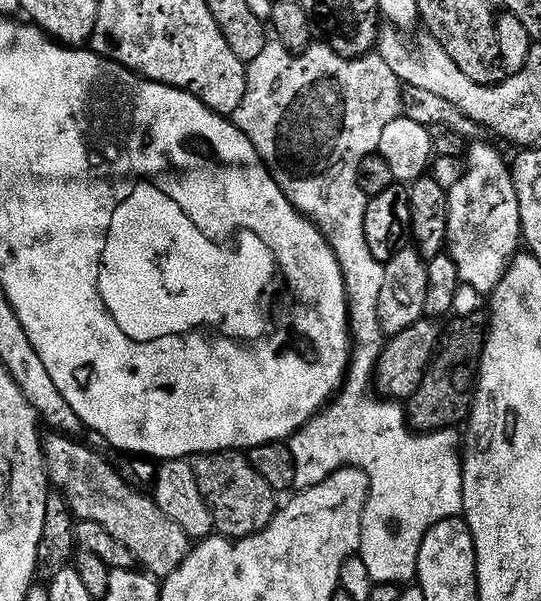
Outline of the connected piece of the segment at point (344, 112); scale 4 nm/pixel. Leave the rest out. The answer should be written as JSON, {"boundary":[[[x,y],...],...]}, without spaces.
{"boundary":[[[272,40],[269,41],[266,48],[262,48],[262,53],[258,55],[258,60],[247,63],[246,69],[248,71],[248,91],[246,92],[246,96],[242,96],[242,104],[238,104],[234,115],[236,127],[250,140],[250,144],[254,144],[260,161],[267,166],[268,171],[274,176],[278,188],[282,188],[282,192],[288,197],[290,204],[295,210],[300,211],[305,218],[312,219],[317,228],[323,232],[324,239],[330,244],[338,260],[338,264],[342,268],[342,276],[344,277],[344,283],[348,292],[348,325],[352,332],[352,360],[348,363],[348,377],[345,378],[344,385],[340,387],[340,392],[336,395],[335,399],[329,402],[320,413],[315,414],[290,439],[292,455],[294,456],[294,468],[296,469],[294,472],[294,487],[297,491],[309,490],[312,486],[322,484],[330,475],[338,472],[344,466],[356,466],[360,470],[364,470],[368,477],[368,503],[364,509],[362,540],[360,541],[358,555],[365,562],[366,569],[370,572],[374,583],[395,582],[397,584],[408,584],[416,577],[418,552],[420,551],[420,545],[426,536],[426,532],[430,532],[430,528],[434,528],[434,524],[438,524],[442,520],[459,518],[463,515],[464,463],[462,461],[462,438],[461,435],[460,438],[456,435],[457,431],[455,429],[413,432],[408,424],[405,407],[399,401],[379,400],[380,402],[372,402],[376,365],[382,356],[386,341],[386,335],[382,328],[382,320],[378,320],[378,299],[382,296],[382,283],[386,280],[386,272],[384,271],[385,263],[379,262],[374,256],[374,252],[370,252],[370,244],[366,244],[364,217],[366,216],[366,208],[368,207],[368,197],[362,192],[362,188],[358,188],[358,164],[362,164],[362,160],[366,160],[366,156],[379,151],[382,132],[386,129],[386,124],[392,123],[395,118],[403,115],[404,86],[400,78],[394,76],[394,72],[390,72],[390,64],[386,64],[386,60],[382,60],[379,56],[344,58],[338,52],[334,52],[331,45],[328,44],[324,44],[324,46],[313,44],[303,52],[293,52],[287,50],[285,46],[281,46],[279,42]]]}

